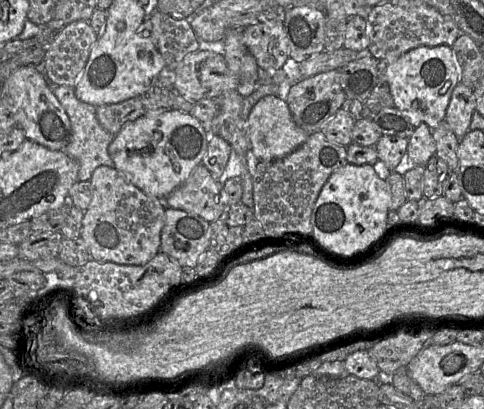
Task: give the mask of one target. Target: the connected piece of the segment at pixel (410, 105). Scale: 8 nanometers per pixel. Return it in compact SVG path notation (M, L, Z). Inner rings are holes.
M444 44L420 46L409 50L392 62L381 63L384 63L383 74L393 97L394 107L400 110L415 128L421 123L425 123L432 130L436 129L445 120L452 92L455 86L461 82L461 67L452 48Z

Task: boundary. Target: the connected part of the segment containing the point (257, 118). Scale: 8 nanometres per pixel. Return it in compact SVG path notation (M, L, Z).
M276 95L261 98L248 116L248 138L252 154L259 161L283 158L306 142L309 135L293 121L287 102Z

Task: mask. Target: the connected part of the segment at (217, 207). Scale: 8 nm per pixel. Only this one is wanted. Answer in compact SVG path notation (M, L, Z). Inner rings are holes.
M199 164L187 180L165 198L165 207L194 213L209 223L218 220L228 207L228 199L219 180L215 180L204 164Z

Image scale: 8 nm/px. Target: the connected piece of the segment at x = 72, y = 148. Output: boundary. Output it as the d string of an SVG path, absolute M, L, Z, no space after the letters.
M51 85L51 90L63 106L70 120L71 139L64 151L78 162L78 180L90 181L94 170L99 166L114 167L108 148L115 135L100 125L96 116L96 107L79 100L73 87Z

